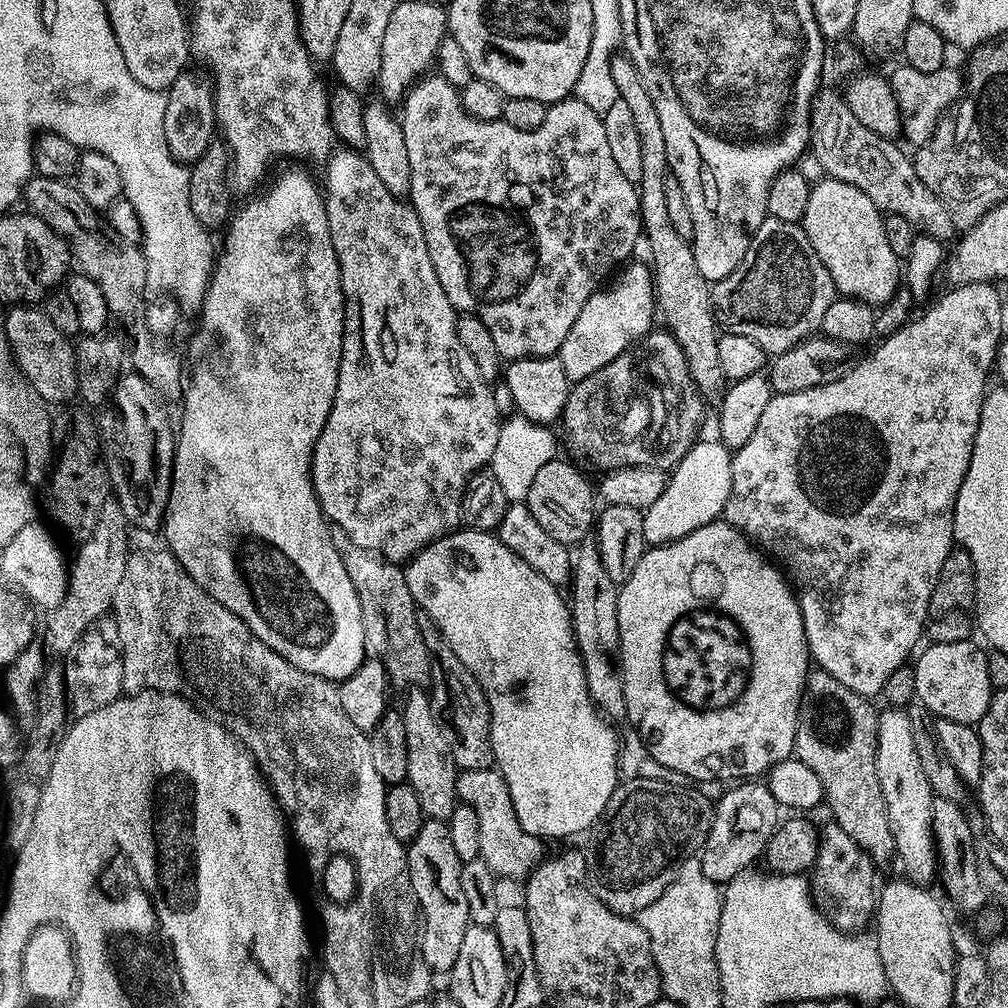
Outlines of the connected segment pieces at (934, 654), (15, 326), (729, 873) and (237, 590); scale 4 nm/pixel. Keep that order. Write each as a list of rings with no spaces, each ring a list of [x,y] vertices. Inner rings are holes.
[[[972,640],[929,643],[927,647],[928,649],[924,653],[921,651],[915,657],[917,660],[914,660],[916,700],[923,704],[933,717],[954,723],[979,725],[994,695],[990,674],[986,674],[988,652],[980,649]]]
[[[12,306],[8,312],[8,317],[2,320],[2,327],[6,330],[6,338],[8,339],[8,345],[12,347],[12,358],[15,360],[16,365],[20,368],[20,373],[25,376],[28,380],[28,384],[33,388],[34,391],[40,395],[41,400],[47,402],[49,405],[55,406],[55,404],[63,405],[65,402],[63,400],[68,400],[71,396],[75,397],[77,395],[76,391],[76,354],[74,351],[74,344],[67,335],[59,332],[58,327],[54,326],[53,322],[50,322],[50,318],[47,317],[45,309],[40,306]]]
[[[740,782],[729,788],[732,789],[721,800],[715,801],[710,834],[698,853],[702,874],[706,874],[706,878],[710,878],[721,886],[727,884],[738,874],[749,871],[755,865],[752,863],[763,857],[764,849],[767,848],[770,838],[776,833],[776,829],[782,820],[782,809],[777,804],[774,794],[770,794],[767,783]]]
[[[288,167],[292,168],[278,173],[276,177],[273,175],[267,181],[268,189],[265,192],[257,191],[251,197],[253,200],[231,217],[230,227],[227,229],[228,237],[224,240],[224,253],[221,256],[219,253],[218,263],[213,267],[208,281],[208,291],[204,293],[204,302],[199,309],[200,329],[196,332],[192,349],[186,352],[187,359],[192,359],[192,366],[190,362],[182,397],[184,417],[178,420],[172,493],[168,499],[168,509],[164,512],[162,533],[164,532],[164,540],[168,543],[164,543],[167,551],[171,552],[196,585],[203,592],[209,592],[222,606],[226,606],[226,610],[242,618],[248,629],[259,640],[266,642],[270,650],[274,650],[306,674],[339,682],[350,678],[350,674],[354,674],[354,670],[362,666],[366,659],[364,648],[366,649],[368,639],[364,633],[364,615],[358,590],[332,540],[330,521],[325,516],[312,485],[312,452],[316,449],[322,426],[332,409],[338,386],[338,370],[344,345],[344,286],[340,281],[340,263],[332,241],[325,193],[318,180],[316,182],[304,169],[307,167]]]

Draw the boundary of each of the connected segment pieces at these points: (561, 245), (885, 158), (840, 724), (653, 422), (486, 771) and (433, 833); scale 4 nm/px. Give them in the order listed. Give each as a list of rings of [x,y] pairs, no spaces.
[[[439,74],[421,76],[404,97],[402,107],[404,112],[400,125],[402,134],[406,134],[406,151],[410,153],[408,196],[412,209],[422,222],[426,246],[430,250],[430,262],[434,262],[434,270],[438,274],[438,282],[442,282],[442,290],[446,290],[446,298],[450,298],[452,307],[461,313],[477,316],[486,322],[486,330],[494,334],[494,346],[498,346],[498,354],[505,361],[524,360],[527,356],[556,356],[562,342],[566,342],[566,334],[570,334],[570,326],[578,322],[582,306],[586,306],[588,299],[635,253],[636,243],[642,238],[640,193],[637,185],[632,184],[614,162],[610,142],[606,139],[603,115],[590,110],[586,102],[569,98],[558,100],[549,107],[546,122],[542,122],[538,130],[514,130],[514,126],[507,124],[503,118],[480,120],[464,111],[460,89],[446,82],[446,78]]]
[[[828,86],[821,87],[812,100],[810,152],[816,155],[825,177],[862,190],[881,213],[906,218],[913,228],[939,240],[953,239],[954,221],[948,207],[929,190],[922,178],[918,178],[913,157],[909,153],[907,156],[889,137],[866,130],[866,126],[850,114],[850,106],[846,106],[843,95]]]
[[[819,670],[809,671],[804,685],[804,694],[800,697],[800,717],[796,720],[796,747],[795,759],[806,762],[824,787],[824,800],[826,808],[832,811],[831,819],[866,854],[870,854],[877,866],[884,866],[897,859],[896,843],[894,842],[894,830],[890,830],[890,814],[886,806],[886,798],[882,798],[882,786],[878,782],[878,770],[876,769],[876,718],[877,709],[872,709],[873,701],[866,696],[860,696],[850,686],[842,686],[838,678]]]
[[[653,330],[647,336],[640,337],[631,348],[626,349],[618,358],[614,358],[614,362],[602,366],[602,370],[594,370],[594,374],[575,381],[569,387],[568,401],[564,407],[562,425],[564,424],[564,432],[568,435],[568,448],[577,456],[577,458],[575,457],[577,461],[585,460],[586,463],[600,468],[599,470],[633,468],[634,466],[650,466],[651,468],[671,470],[691,450],[693,444],[696,443],[698,437],[701,435],[700,423],[704,420],[704,411],[706,411],[706,405],[703,398],[700,397],[700,392],[696,388],[694,378],[690,374],[690,366],[686,362],[684,347],[672,337],[671,332],[667,330],[661,330],[661,332],[659,330]]]
[[[479,768],[469,772],[461,771],[456,778],[456,795],[478,814],[482,834],[481,857],[498,878],[520,880],[531,876],[545,859],[545,841],[539,836],[526,834],[516,816],[515,804],[504,777],[492,768]]]
[[[425,819],[422,830],[407,845],[410,882],[422,913],[422,939],[424,957],[433,973],[451,973],[458,962],[466,930],[472,924],[466,890],[462,890],[464,864],[454,852],[450,830],[443,820]]]

